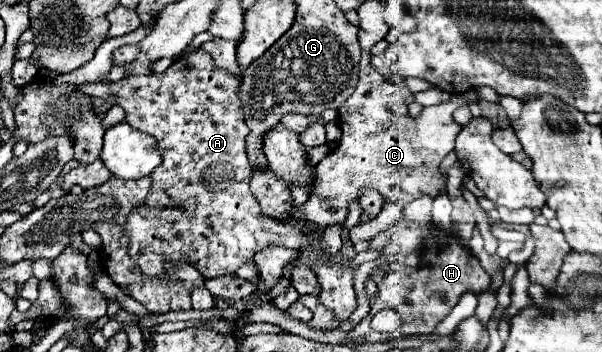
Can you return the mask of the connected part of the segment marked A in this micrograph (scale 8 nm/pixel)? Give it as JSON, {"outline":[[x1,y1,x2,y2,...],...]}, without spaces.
{"outline":[[199,48,197,52,193,54,181,54,163,74,151,74,151,76,137,76,137,78,129,78,129,80,119,80,115,84,105,84,105,82,85,82,85,84,77,84,75,88,79,92,83,92,85,96,107,96,107,94,115,94,119,98,119,106,127,112,127,124,135,126,137,130,143,130,151,136,155,136,157,144,159,144,159,150,161,150,161,156,163,156,163,162,159,164,159,168,155,168,155,172,151,174,151,190,143,202,143,210,139,212,131,212,127,216,127,222,125,222,125,234,129,238,129,256,135,260,135,264,141,268,143,274,147,276,155,276,155,278,163,278,163,274,173,268,177,262,183,262,183,264,189,264,193,266,195,270,201,272,203,278,217,278,217,276,225,276,225,274,233,274,237,272,239,266,243,266,247,260,251,260,259,250,271,246,271,244,279,244,279,246,285,246,285,248,309,248,313,244,313,238,315,238,315,246,319,242,319,232,315,234,305,234,305,230,301,226,297,226,293,220,289,222,279,222,279,220,271,220,269,216,263,216,257,200,253,198,253,194,249,192,249,178,251,178,251,164,249,164,249,158,247,158,247,152,245,152,245,138,249,134,249,128,245,126,245,120,243,120,243,110,241,110,241,102,239,102,239,78,233,76,231,72,227,70,221,70,213,64,213,60]]}

